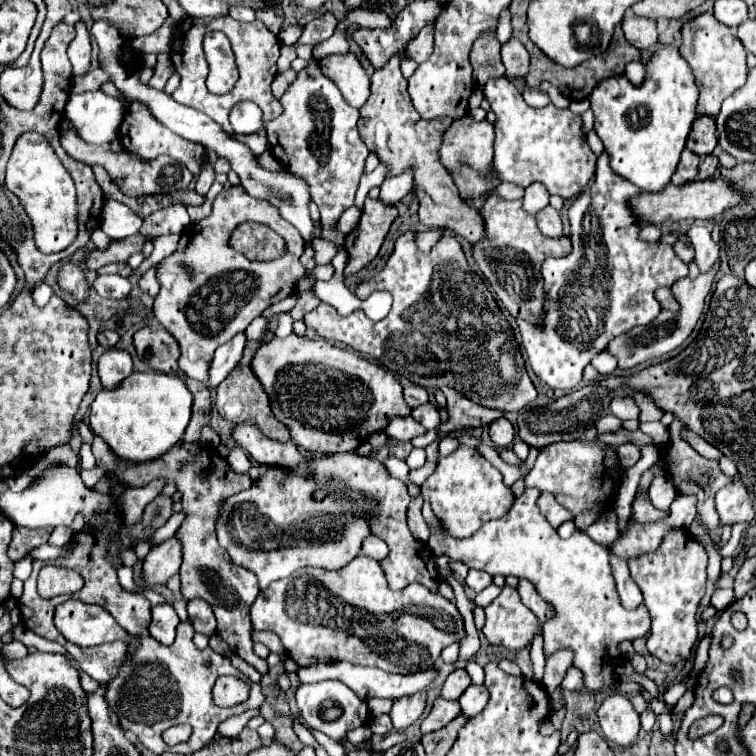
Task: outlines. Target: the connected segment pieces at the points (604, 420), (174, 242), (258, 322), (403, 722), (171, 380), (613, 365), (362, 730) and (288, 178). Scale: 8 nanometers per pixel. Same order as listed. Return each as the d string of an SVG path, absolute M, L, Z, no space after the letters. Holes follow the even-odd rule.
M608 413L602 417L600 417L595 423L594 423L598 435L606 432L615 432L619 430L622 427L622 421L615 416L613 416L611 413Z
M169 234L153 240L154 247L150 255L150 268L176 251L180 237L179 234Z
M257 317L249 329L245 331L247 339L255 339L255 341L261 341L265 337L265 331L267 331L267 325L269 325L269 319L267 317Z
M415 693L413 697L401 697L393 701L393 709L389 713L393 719L393 727L407 729L409 725L413 725L423 715L425 705L427 705L427 693Z
M107 349L97 361L97 371L105 389L99 391L91 403L89 427L115 455L141 463L167 453L183 439L191 417L193 395L179 377L165 373L133 373L131 355L121 349Z
M601 353L591 361L591 365L597 367L599 373L607 375L607 373L613 373L617 369L617 357L613 357L611 353Z
M361 726L347 733L347 739L349 739L353 745L361 745L361 743L370 739L372 736L373 733L368 726Z
M95 20L91 28L91 35L97 39L99 43L99 59L101 59L101 65L105 65L105 69L109 69L109 75L113 77L113 83L133 101L141 101L145 103L151 113L165 125L169 127L171 131L175 131L177 135L189 139L189 141L195 141L211 151L217 153L217 157L221 159L227 159L231 169L239 175L241 179L241 187L255 199L265 199L269 201L273 207L279 209L279 213L283 215L283 219L287 219L291 225L295 225L301 233L301 237L305 237L305 241L311 241L311 233L313 233L313 221L309 217L309 185L303 177L287 171L287 169L279 169L279 171L269 171L265 167L261 167L257 155L241 141L237 141L233 135L229 135L221 125L217 125L215 121L211 121L209 117L205 117L205 113L197 113L195 109L187 107L187 105L181 105L177 101L173 101L171 95L163 93L163 91L157 91L157 89L151 89L149 85L143 85L139 81L139 73L125 73L125 69L121 69L121 65L117 65L117 61L113 61L113 53L117 53L117 49L123 45L123 37L119 33L119 29L115 25L111 25L107 20ZM307 201L307 207L303 209Z

